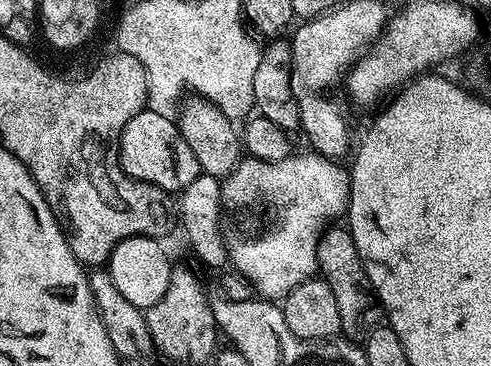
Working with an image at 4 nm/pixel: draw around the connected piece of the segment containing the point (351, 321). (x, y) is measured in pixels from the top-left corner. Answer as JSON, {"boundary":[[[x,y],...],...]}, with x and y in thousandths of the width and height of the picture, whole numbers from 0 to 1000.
{"boundary":[[[666,620],[648,648],[648,743],[654,762],[664,768],[668,792],[676,792],[676,806],[684,814],[684,839],[692,844],[695,915],[705,923],[737,923],[760,896],[772,893],[782,863],[778,828],[762,801],[762,784],[745,746],[745,719],[725,683],[725,661],[717,661],[711,620],[670,623]]]}

